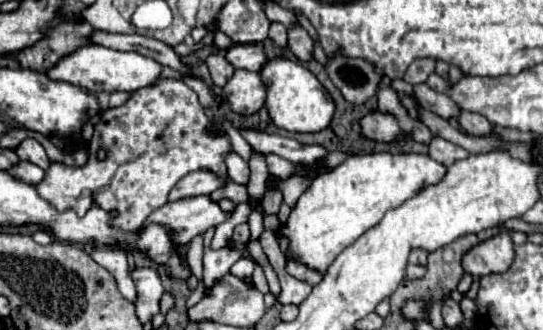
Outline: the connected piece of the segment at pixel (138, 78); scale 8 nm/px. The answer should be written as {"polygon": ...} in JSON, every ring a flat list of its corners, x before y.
{"polygon":[[85,45,79,47,75,53,63,57,53,69,47,71,47,75,55,81,67,81,67,83,77,83,77,87,85,87,85,91,97,91,97,93,113,93,113,91,127,91,133,93,141,87,149,87,159,81,161,77,161,65,145,55,139,53,125,53,125,51,115,51,103,45]]}

